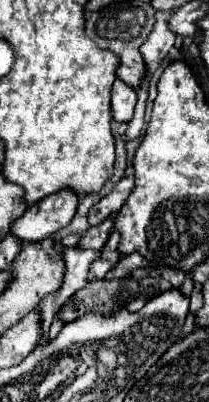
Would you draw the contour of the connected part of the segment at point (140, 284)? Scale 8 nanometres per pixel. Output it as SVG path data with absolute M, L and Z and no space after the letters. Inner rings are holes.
M133 252L127 256L121 256L121 260L115 264L113 270L107 272L103 280L91 280L85 288L77 290L67 304L59 310L61 322L73 322L81 318L83 314L115 314L119 310L129 310L129 312L139 312L153 296L179 288L185 280L185 272L177 272L171 268L161 268L157 264L147 262L141 254Z

